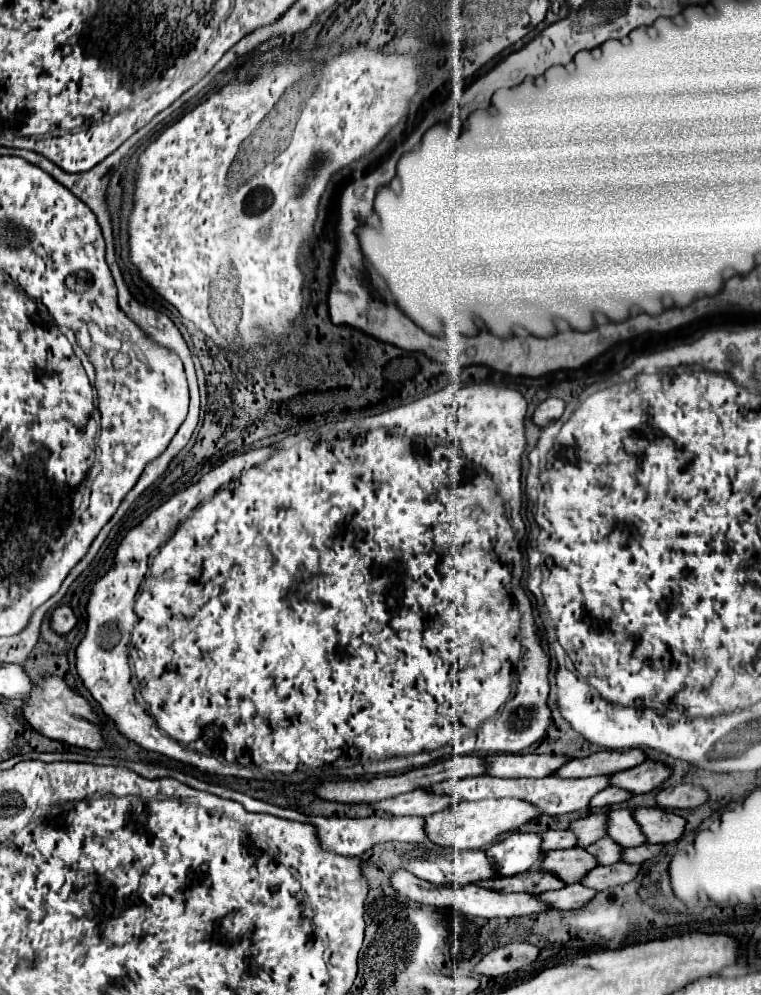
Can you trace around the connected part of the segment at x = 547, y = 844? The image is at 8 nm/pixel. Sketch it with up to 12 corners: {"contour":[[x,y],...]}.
{"contour":[[542,831],[542,849],[570,849],[570,831]]}

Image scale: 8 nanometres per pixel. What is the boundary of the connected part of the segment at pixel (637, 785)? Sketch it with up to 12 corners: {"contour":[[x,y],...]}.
{"contour":[[656,761],[610,775],[610,785],[648,793],[670,777]]}

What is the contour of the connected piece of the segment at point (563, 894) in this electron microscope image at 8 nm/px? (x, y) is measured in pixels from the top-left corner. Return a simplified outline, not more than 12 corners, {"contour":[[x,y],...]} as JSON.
{"contour":[[566,885],[536,899],[552,909],[578,909],[596,895],[584,885]]}

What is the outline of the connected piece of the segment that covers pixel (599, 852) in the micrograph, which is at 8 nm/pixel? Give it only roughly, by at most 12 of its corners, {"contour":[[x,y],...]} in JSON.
{"contour":[[602,837],[586,851],[598,865],[620,861],[622,847]]}

